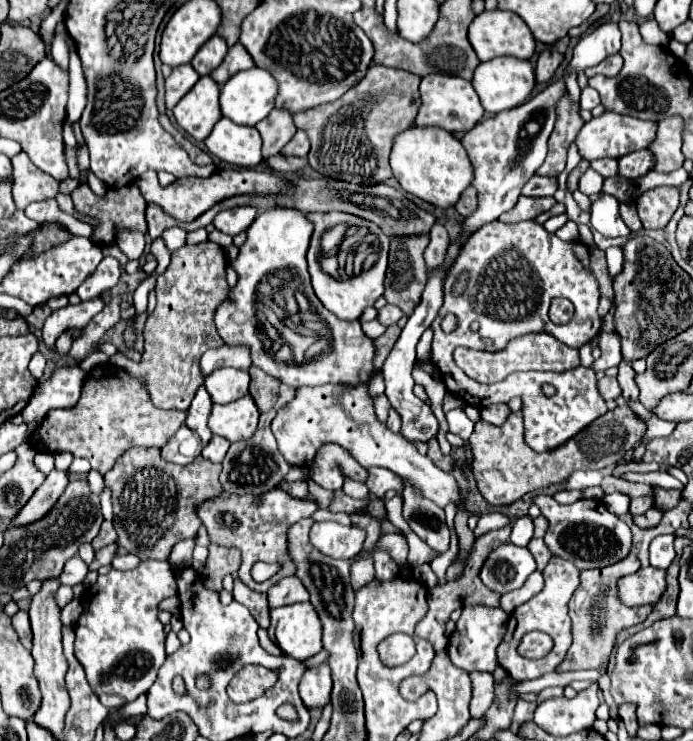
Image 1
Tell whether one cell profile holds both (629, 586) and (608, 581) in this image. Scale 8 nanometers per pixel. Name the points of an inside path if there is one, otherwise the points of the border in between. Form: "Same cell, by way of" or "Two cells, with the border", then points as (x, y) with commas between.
Two cells, with the border (641, 568), (636, 573), (624, 577), (618, 583), (619, 600), (622, 600), (624, 605), (631, 608), (645, 604), (655, 605)

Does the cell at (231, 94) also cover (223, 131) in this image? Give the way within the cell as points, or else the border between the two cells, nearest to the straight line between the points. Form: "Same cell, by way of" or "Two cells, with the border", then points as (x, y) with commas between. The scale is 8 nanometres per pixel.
Two cells, with the border (223, 116), (227, 117), (228, 119), (231, 119), (232, 121), (234, 121), (234, 123), (238, 123), (238, 125), (256, 126)

